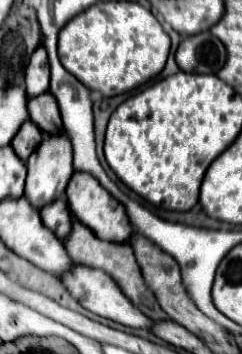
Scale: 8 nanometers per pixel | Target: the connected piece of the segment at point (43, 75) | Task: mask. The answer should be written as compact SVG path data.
M40 45L30 55L30 61L26 67L26 91L30 97L40 95L40 93L48 91L48 83L50 83L48 57L46 57L46 49Z

